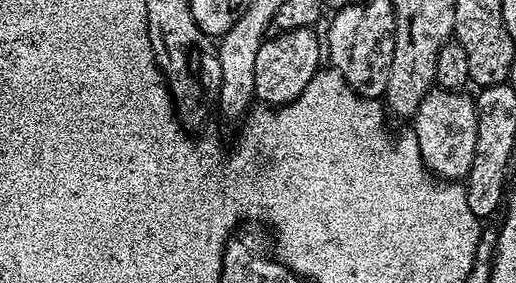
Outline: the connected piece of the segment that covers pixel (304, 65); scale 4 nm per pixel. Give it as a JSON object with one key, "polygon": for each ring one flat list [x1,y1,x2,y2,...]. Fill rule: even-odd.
{"polygon":[[304,26,291,32,282,34,273,34,266,37,265,43,259,48,259,56,255,56,255,88,254,95,258,99,262,98,264,105,269,108,285,106,288,102,293,101,311,84,311,80,317,75,317,71,323,62,323,42,317,39,316,29]]}

